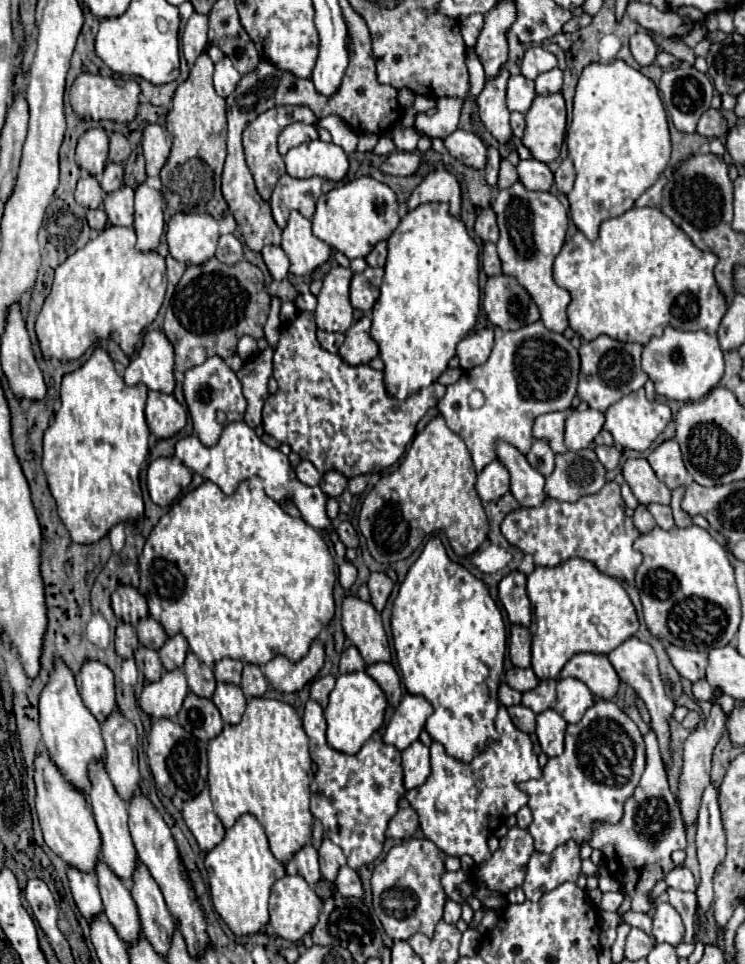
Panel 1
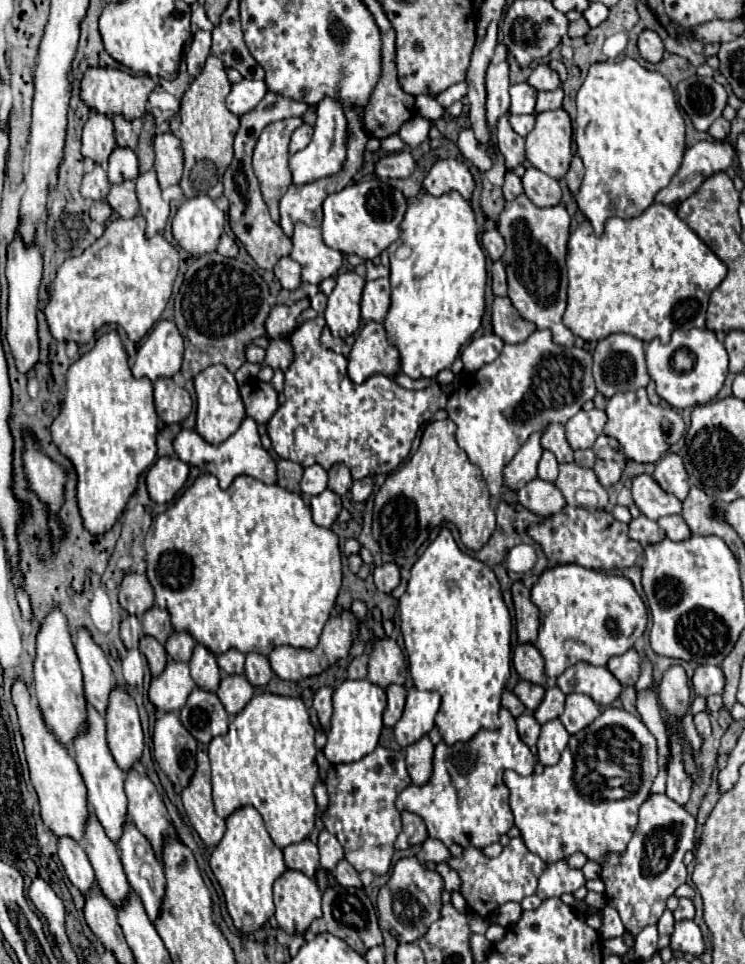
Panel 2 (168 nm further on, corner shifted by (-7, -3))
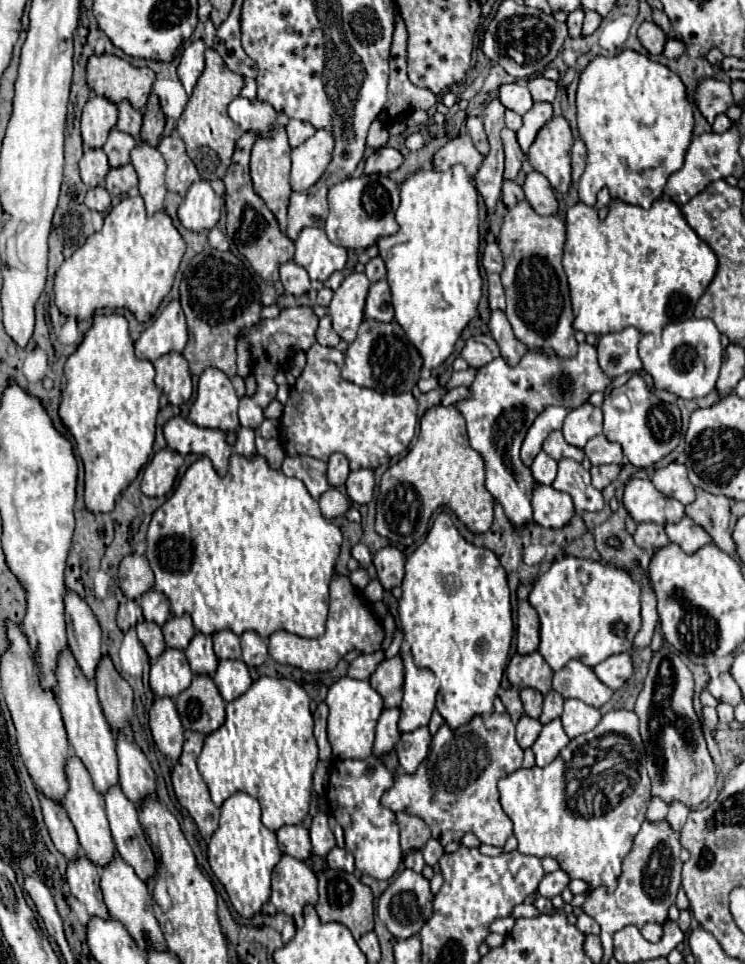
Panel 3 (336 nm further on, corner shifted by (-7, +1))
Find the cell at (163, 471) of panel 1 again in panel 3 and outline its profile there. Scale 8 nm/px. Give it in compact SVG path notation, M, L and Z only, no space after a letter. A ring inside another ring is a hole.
M173 449L157 451L143 471L141 491L147 497L165 497L173 489L181 465L183 457L177 451Z

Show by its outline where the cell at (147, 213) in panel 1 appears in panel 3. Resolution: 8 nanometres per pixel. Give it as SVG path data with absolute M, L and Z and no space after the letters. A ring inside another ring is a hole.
M137 139L137 145L131 151L131 163L139 175L139 193L145 201L149 215L163 211L167 195L167 189L163 185L165 175L163 155L157 151L157 147L151 147L147 141Z

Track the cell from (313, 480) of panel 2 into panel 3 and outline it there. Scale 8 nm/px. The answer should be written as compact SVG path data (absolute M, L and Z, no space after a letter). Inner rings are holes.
M285 453L281 469L283 469L283 473L287 477L301 479L315 501L331 487L327 483L327 475L325 475L327 463L323 463L323 461L315 459L315 457L307 457L307 455L295 455L293 457L293 455Z

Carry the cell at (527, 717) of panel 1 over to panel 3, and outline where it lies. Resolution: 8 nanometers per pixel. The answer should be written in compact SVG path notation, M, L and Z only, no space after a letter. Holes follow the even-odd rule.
M523 715L517 723L517 743L521 749L529 749L535 739L539 737L539 731L541 731L541 723L537 719L529 719L527 715Z

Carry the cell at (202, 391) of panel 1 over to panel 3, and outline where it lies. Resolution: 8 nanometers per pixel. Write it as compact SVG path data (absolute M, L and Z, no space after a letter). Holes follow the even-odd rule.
M209 367L199 377L197 397L189 409L189 419L199 427L219 429L219 431L235 431L239 429L237 417L239 397L223 371Z

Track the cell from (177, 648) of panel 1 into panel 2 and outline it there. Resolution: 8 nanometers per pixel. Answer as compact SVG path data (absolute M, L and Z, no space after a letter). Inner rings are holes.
M173 633L167 643L165 643L165 651L173 661L181 661L187 663L193 655L195 649L195 639L189 633Z

